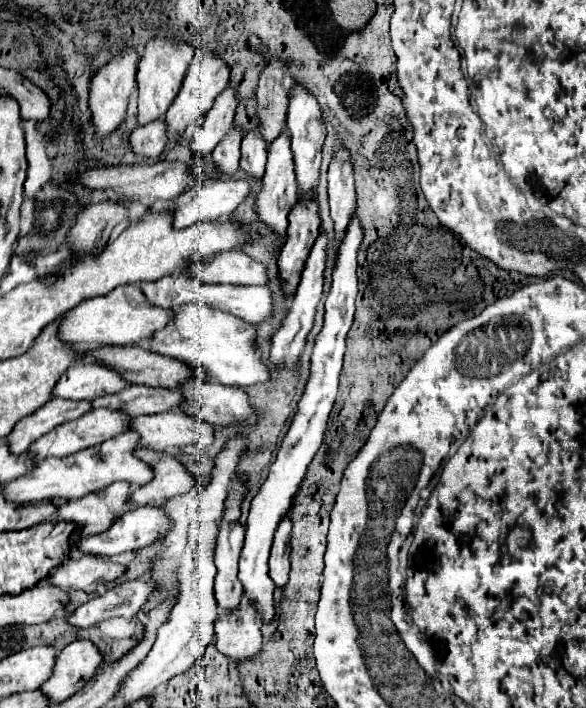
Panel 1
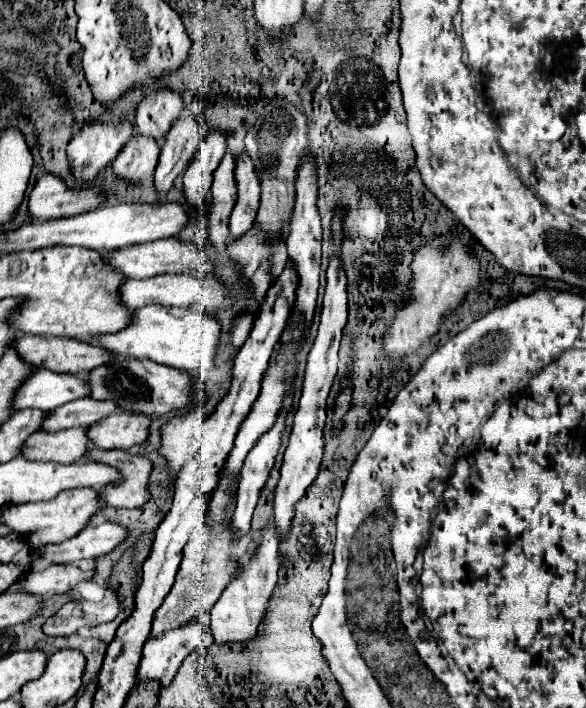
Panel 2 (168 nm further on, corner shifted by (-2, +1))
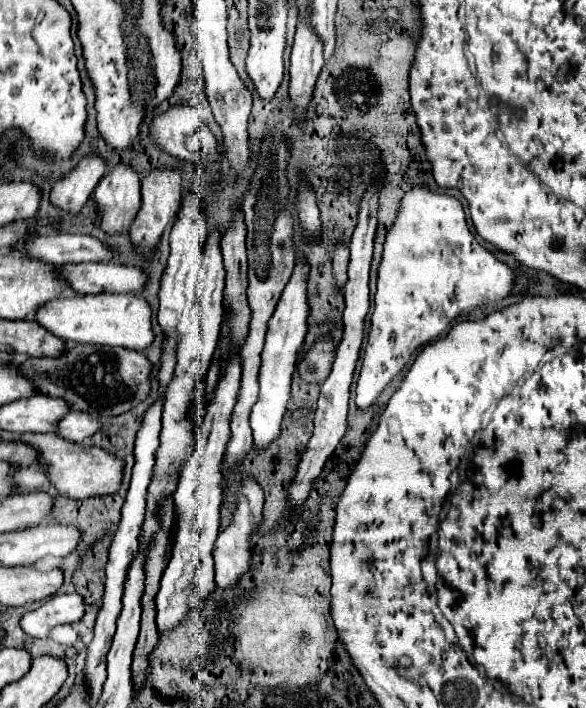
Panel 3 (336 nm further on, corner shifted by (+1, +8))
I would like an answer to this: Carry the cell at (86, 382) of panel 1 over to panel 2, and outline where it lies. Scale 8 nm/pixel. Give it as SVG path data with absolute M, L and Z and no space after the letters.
M34 369L32 375L28 375L28 379L24 379L22 387L16 391L12 409L54 411L56 407L86 395L88 395L88 385L84 383L82 377Z

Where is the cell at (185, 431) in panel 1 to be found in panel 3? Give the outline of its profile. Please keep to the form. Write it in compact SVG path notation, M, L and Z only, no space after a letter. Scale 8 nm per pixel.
M81 410L69 412L69 416L65 416L65 420L61 420L59 424L59 436L65 436L65 440L73 442L87 442L87 438L93 438L99 430L101 422Z

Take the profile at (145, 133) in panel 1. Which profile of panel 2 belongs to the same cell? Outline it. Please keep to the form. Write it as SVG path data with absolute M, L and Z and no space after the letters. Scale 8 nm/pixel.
M134 135L122 153L114 159L112 169L114 175L130 181L130 183L144 183L152 179L154 167L160 157L160 145L152 137Z

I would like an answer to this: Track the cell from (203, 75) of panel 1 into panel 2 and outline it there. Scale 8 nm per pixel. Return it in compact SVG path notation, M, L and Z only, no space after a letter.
M186 113L180 121L176 121L162 145L160 159L154 171L154 187L158 193L168 193L174 187L176 179L186 171L190 159L198 151L202 135L204 131L200 123Z

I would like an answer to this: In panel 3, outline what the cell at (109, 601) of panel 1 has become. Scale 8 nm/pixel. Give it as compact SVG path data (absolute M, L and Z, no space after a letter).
M55 594L37 610L21 618L21 628L33 638L47 638L51 628L71 624L85 616L85 598L81 594Z

